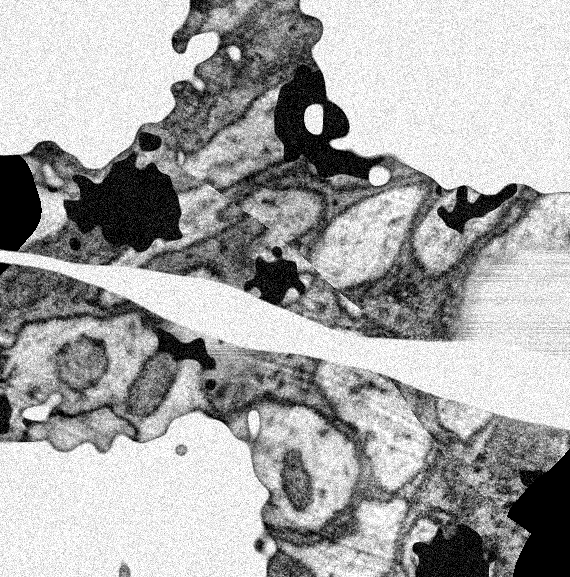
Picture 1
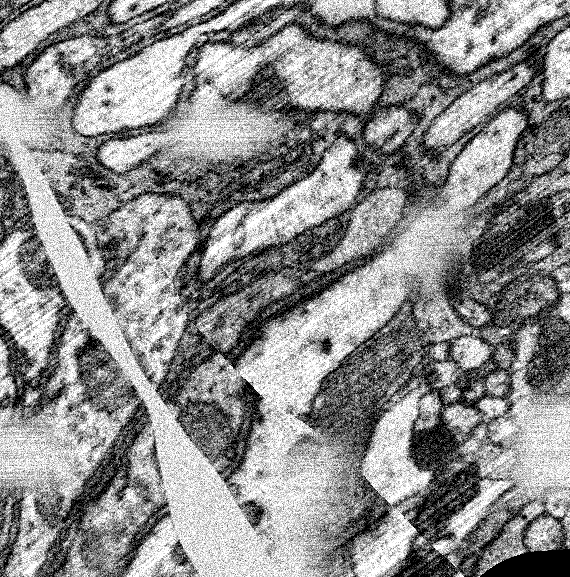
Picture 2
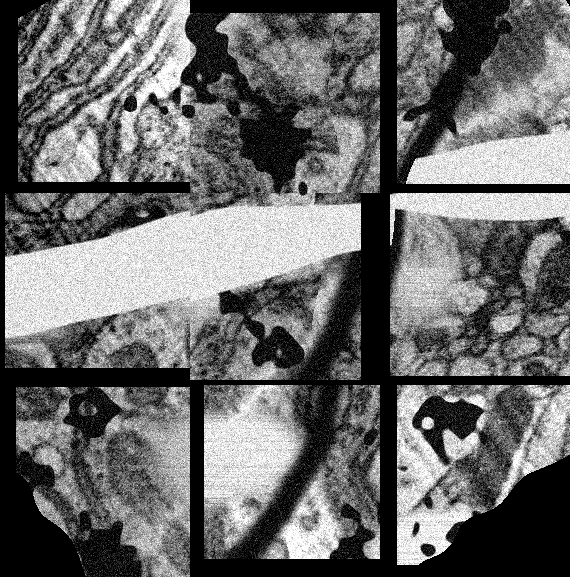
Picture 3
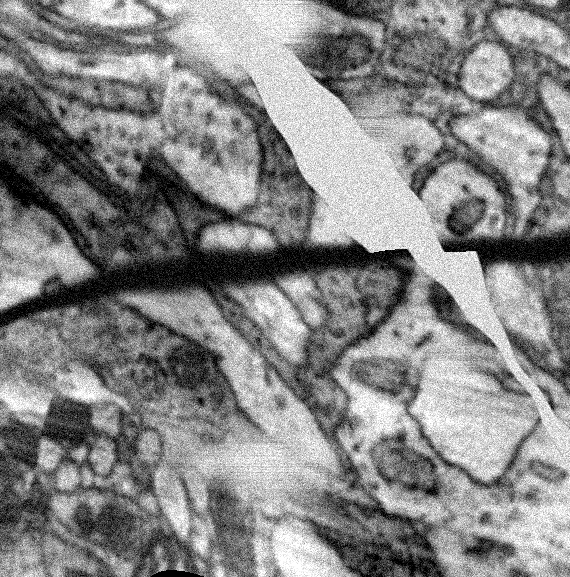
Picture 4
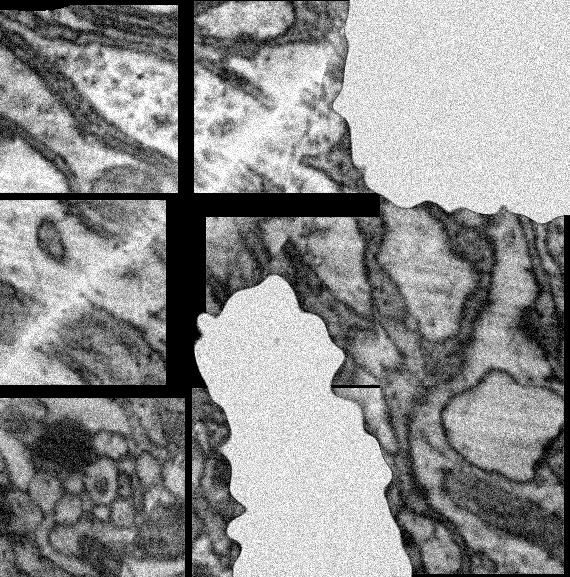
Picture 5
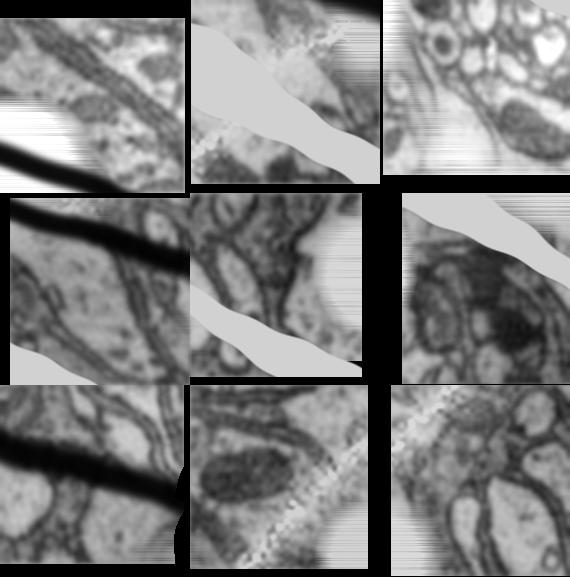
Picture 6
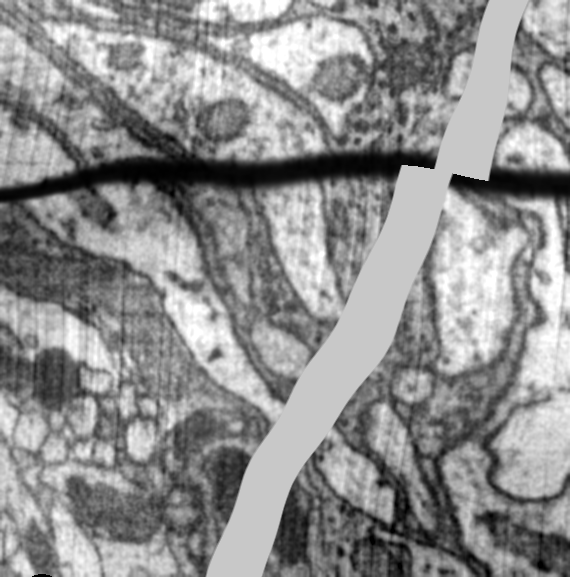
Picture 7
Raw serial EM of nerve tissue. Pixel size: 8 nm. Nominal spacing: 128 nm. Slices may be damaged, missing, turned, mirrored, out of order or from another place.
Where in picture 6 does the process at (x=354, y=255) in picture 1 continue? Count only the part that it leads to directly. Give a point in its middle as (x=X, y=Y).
(x=12, y=484)

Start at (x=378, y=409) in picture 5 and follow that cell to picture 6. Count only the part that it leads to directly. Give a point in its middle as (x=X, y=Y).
(x=247, y=297)

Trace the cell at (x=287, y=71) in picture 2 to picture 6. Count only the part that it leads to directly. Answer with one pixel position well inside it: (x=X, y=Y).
(x=127, y=511)

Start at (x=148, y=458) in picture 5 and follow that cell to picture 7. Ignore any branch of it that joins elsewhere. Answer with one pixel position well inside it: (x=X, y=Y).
(x=126, y=399)

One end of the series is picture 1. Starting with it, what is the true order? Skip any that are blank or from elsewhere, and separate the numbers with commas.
1, 4, 5, 7, 2, 6, 3

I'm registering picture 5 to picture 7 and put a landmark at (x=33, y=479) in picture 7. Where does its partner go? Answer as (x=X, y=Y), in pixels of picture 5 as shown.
(x=51, y=528)

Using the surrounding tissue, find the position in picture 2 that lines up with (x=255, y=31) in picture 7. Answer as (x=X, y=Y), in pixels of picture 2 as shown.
(x=21, y=371)

